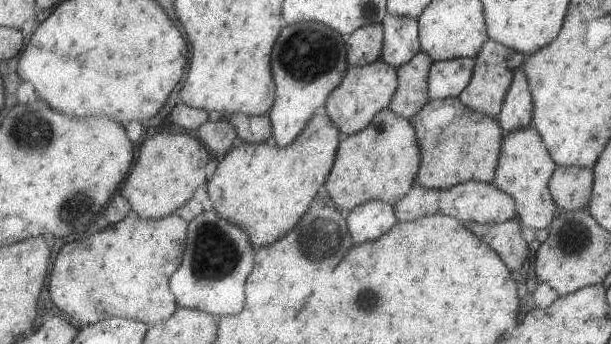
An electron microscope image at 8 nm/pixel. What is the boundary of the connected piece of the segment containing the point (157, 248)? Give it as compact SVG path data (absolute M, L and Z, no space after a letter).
M177 212L164 218L147 219L130 214L100 234L70 242L56 257L51 272L49 292L52 302L82 325L91 325L112 317L126 317L154 326L168 320L178 309L177 296L172 292L171 279L180 270L189 246L189 222Z

